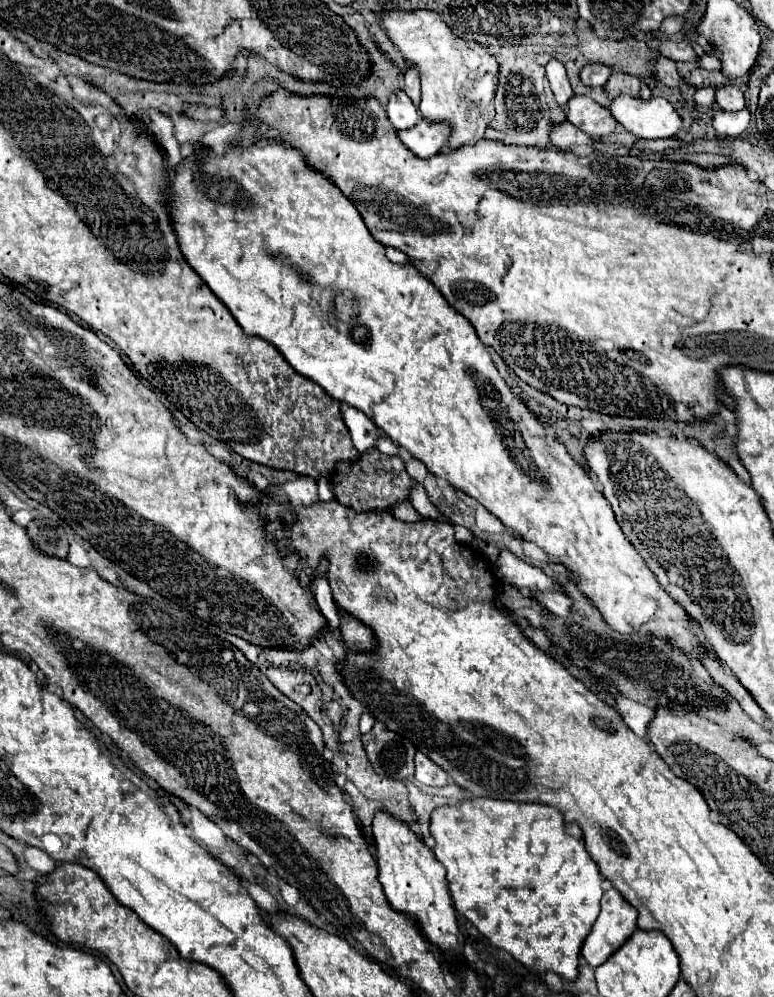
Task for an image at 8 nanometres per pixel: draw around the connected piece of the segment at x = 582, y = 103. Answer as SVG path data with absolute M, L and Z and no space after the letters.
M589 96L571 98L565 106L565 114L573 126L591 134L593 138L603 138L617 126L617 120L609 114L609 110Z

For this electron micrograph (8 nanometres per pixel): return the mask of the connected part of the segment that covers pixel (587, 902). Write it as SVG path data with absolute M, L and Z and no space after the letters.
M475 798L475 800L463 800L457 802L453 806L443 806L437 808L431 816L431 836L435 838L435 848L433 848L433 856L437 862L441 862L447 870L447 884L449 884L449 894L453 898L455 910L467 920L471 922L483 938L487 938L495 948L505 950L507 954L511 954L519 964L523 964L527 970L535 972L535 974L545 974L549 970L553 970L555 974L559 974L565 980L575 980L577 978L577 966L579 966L579 956L581 956L581 946L585 942L585 938L589 936L589 930L599 914L599 900L603 896L601 890L601 874L597 864L593 862L593 858L589 856L589 852L585 850L583 844L583 832L577 824L567 824L563 822L563 816L545 804L519 804L519 802L509 802L509 800L489 800L489 798Z

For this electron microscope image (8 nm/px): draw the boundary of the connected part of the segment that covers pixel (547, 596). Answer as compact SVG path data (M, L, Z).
M545 592L545 594L535 594L535 600L539 600L541 604L547 606L547 610L555 612L557 616L561 614L569 614L569 606L573 606L571 598L565 598L565 594L561 592Z

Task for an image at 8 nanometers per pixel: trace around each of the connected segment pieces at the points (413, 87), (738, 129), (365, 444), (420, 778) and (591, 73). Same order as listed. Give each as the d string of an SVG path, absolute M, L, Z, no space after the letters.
M411 66L405 70L405 94L417 104L419 102L419 78L417 78L417 70L413 70Z
M717 110L713 116L713 128L717 130L719 136L739 136L745 132L751 116L749 110L739 110L739 112L727 112L727 110Z
M341 404L341 414L343 414L343 420L349 428L349 434L353 438L355 448L361 454L365 454L365 450L375 448L377 440L381 438L381 432L373 424L373 420L349 404Z
M417 752L414 761L417 782L427 784L427 786L445 786L447 784L447 772L441 766L437 766L431 758Z
M587 64L581 70L581 82L585 86L603 86L611 74L611 68L605 64Z

